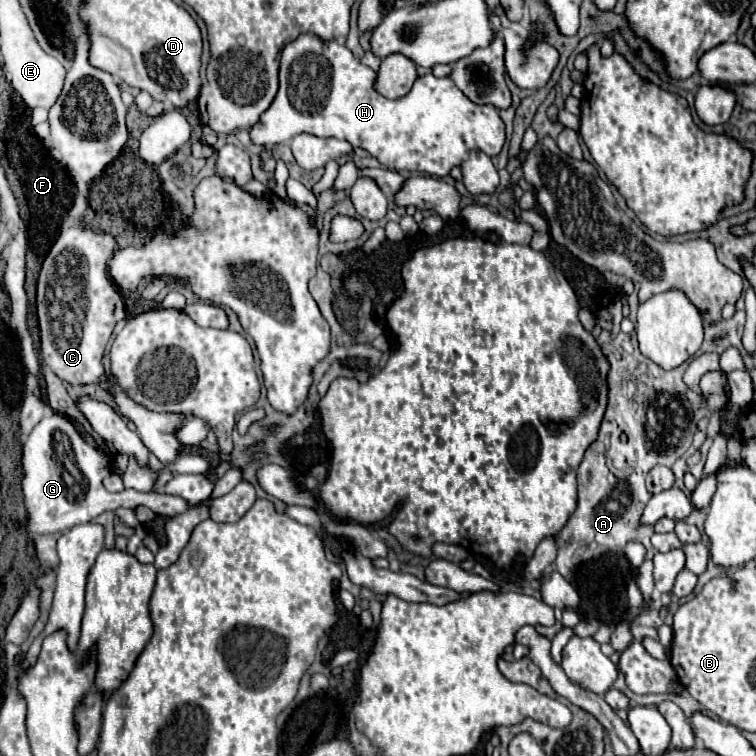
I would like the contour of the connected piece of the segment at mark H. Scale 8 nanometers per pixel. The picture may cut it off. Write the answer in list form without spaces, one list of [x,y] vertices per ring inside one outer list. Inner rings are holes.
[[[302,34],[300,38],[296,38],[294,42],[290,42],[290,44],[284,48],[284,52],[282,52],[280,90],[278,90],[272,106],[262,114],[260,122],[250,130],[250,140],[252,140],[252,144],[258,144],[258,146],[264,146],[264,144],[282,144],[282,142],[286,142],[286,140],[290,140],[290,138],[294,138],[296,134],[302,134],[302,132],[308,132],[308,134],[314,134],[314,136],[320,136],[320,138],[332,136],[332,138],[348,140],[354,148],[360,146],[360,148],[368,150],[374,158],[380,160],[380,164],[384,164],[384,166],[388,166],[388,168],[392,168],[392,170],[428,172],[430,176],[438,176],[438,178],[448,176],[452,166],[460,166],[462,160],[464,160],[466,154],[468,154],[468,148],[470,148],[470,150],[484,150],[488,156],[496,156],[496,154],[502,150],[502,146],[504,146],[504,122],[500,124],[498,110],[496,110],[494,106],[476,106],[476,104],[472,104],[472,102],[456,88],[456,84],[454,84],[450,78],[436,78],[436,76],[432,76],[432,74],[420,76],[420,80],[414,82],[412,90],[410,90],[406,96],[396,98],[396,100],[388,100],[388,98],[380,96],[380,94],[374,90],[374,80],[376,80],[376,72],[374,72],[372,68],[368,68],[368,66],[362,66],[360,60],[356,60],[354,54],[352,54],[346,46],[342,46],[342,44],[338,44],[338,42],[322,42],[320,38],[316,38],[316,36],[312,36],[312,34]]]

